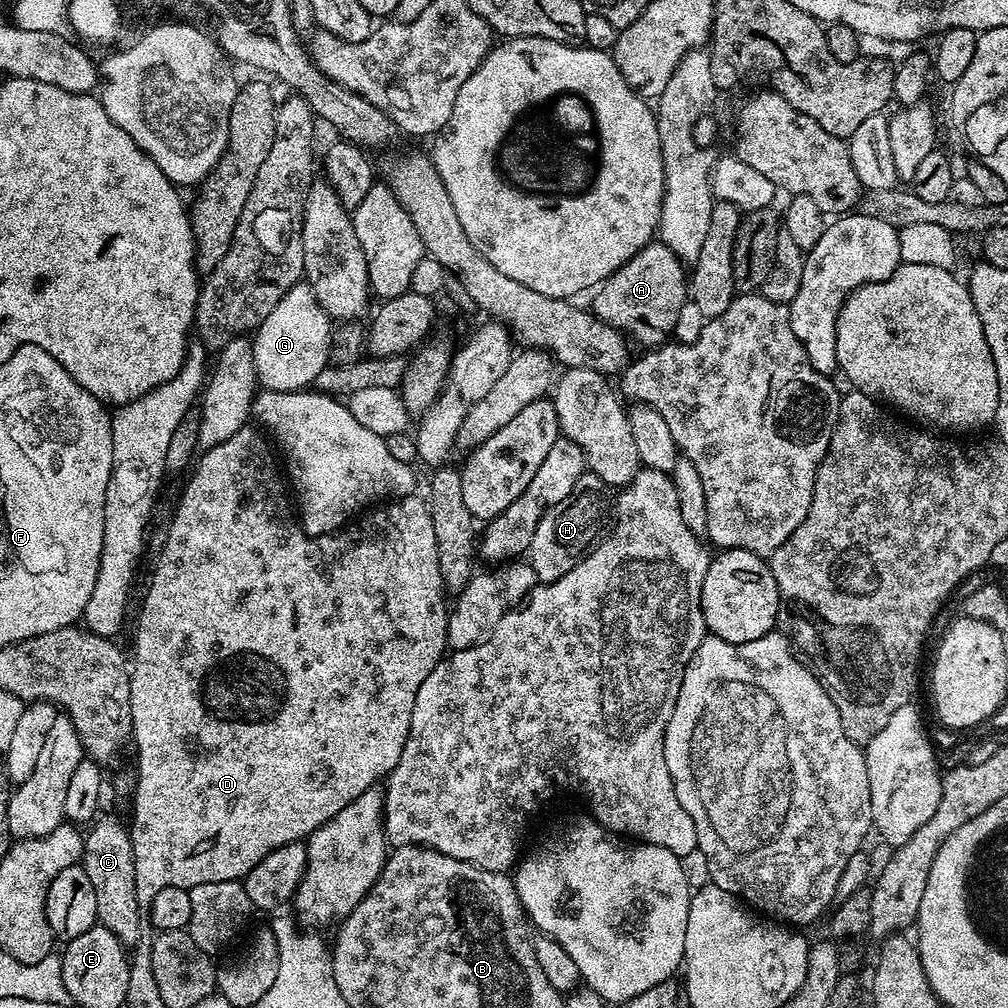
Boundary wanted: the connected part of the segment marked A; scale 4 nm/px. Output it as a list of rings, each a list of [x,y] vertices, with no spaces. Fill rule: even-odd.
[[[653,242],[609,276],[594,295],[590,305],[593,316],[619,328],[625,337],[645,344],[645,349],[655,350],[673,335],[678,310],[690,300],[690,276],[684,261],[676,257],[670,246]]]

